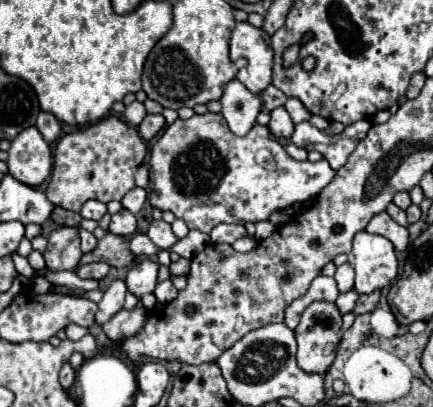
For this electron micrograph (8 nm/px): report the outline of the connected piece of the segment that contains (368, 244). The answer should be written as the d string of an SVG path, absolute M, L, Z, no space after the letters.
M359 231L353 239L353 249L349 253L349 265L355 269L355 291L371 293L389 285L399 271L397 255L391 245L381 235L371 235Z

